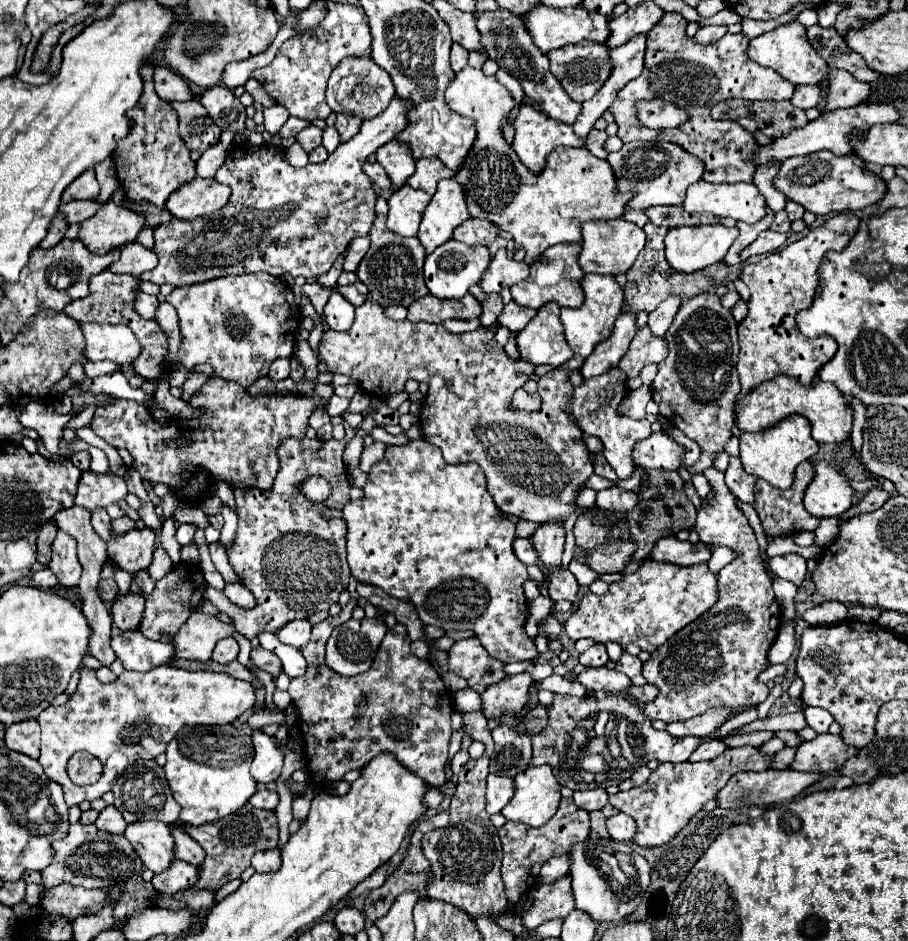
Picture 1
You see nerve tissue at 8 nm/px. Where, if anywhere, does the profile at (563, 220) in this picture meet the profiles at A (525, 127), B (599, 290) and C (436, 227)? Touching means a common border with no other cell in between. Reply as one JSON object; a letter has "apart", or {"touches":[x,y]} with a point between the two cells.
{"A":{"touches":[545,159]},"B":"apart","C":{"touches":[463,194]}}

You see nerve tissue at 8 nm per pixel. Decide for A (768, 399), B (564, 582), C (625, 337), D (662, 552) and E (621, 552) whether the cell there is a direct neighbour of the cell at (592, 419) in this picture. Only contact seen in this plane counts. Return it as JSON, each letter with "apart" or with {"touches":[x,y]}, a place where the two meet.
{"A":"apart","B":"apart","C":{"touches":[602,374]},"D":"apart","E":"apart"}

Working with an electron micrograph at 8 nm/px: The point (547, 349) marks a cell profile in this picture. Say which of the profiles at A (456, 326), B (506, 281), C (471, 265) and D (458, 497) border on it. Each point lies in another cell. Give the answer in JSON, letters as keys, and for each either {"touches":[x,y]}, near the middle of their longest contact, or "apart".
{"A":"apart","B":"apart","C":"apart","D":"apart"}

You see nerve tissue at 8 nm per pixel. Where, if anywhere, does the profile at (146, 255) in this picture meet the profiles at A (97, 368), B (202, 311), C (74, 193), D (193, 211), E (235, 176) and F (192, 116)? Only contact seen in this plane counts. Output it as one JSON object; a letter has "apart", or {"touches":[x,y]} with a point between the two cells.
{"A":"apart","B":"apart","C":"apart","D":"apart","E":{"touches":[153,267]},"F":"apart"}

